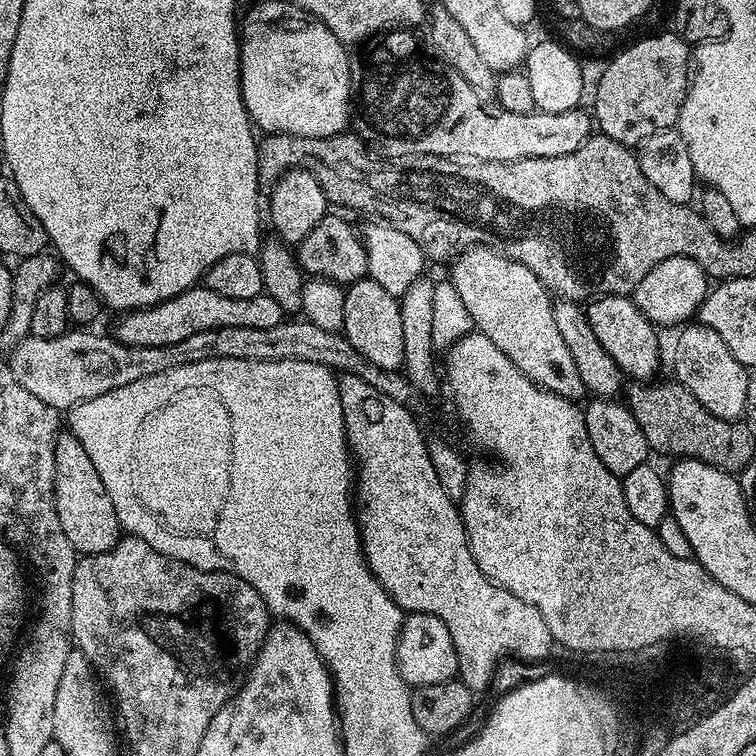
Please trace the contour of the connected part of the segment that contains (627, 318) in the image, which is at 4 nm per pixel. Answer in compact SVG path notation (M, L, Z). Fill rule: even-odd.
M597 296L587 305L590 330L602 342L606 354L614 358L614 362L625 377L636 382L648 382L660 368L660 340L656 337L657 325L648 320L648 316L638 310L635 299L627 296Z

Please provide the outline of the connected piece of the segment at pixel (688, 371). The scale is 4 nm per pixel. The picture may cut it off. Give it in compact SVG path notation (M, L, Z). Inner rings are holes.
M699 322L692 323L683 329L685 332L676 344L675 379L690 390L690 394L694 394L694 398L698 398L698 402L710 410L710 414L723 420L740 420L746 412L744 399L749 369L740 364L734 354L730 354L730 346L722 342L722 334L718 334L718 330L710 330L710 326Z

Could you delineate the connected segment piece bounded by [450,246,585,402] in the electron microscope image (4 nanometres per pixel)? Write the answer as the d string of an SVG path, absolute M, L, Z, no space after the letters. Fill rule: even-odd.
M487 246L467 248L451 261L450 267L450 282L454 290L458 290L458 298L462 298L462 306L466 306L466 314L470 314L475 331L486 334L486 338L490 338L490 342L494 342L494 346L498 346L498 350L502 350L502 354L506 354L506 358L510 358L510 362L514 362L514 366L518 366L518 370L522 370L522 374L538 387L573 402L579 401L579 396L585 395L584 383L578 375L578 366L574 366L570 349L554 323L553 297L543 282L536 277L534 270L526 270L522 262L511 260L509 256Z

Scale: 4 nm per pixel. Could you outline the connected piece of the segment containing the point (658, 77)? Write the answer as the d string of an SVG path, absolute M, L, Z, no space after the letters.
M668 30L618 52L607 61L609 64L596 84L594 124L603 135L614 138L614 142L638 146L650 134L677 127L690 83L690 44Z

